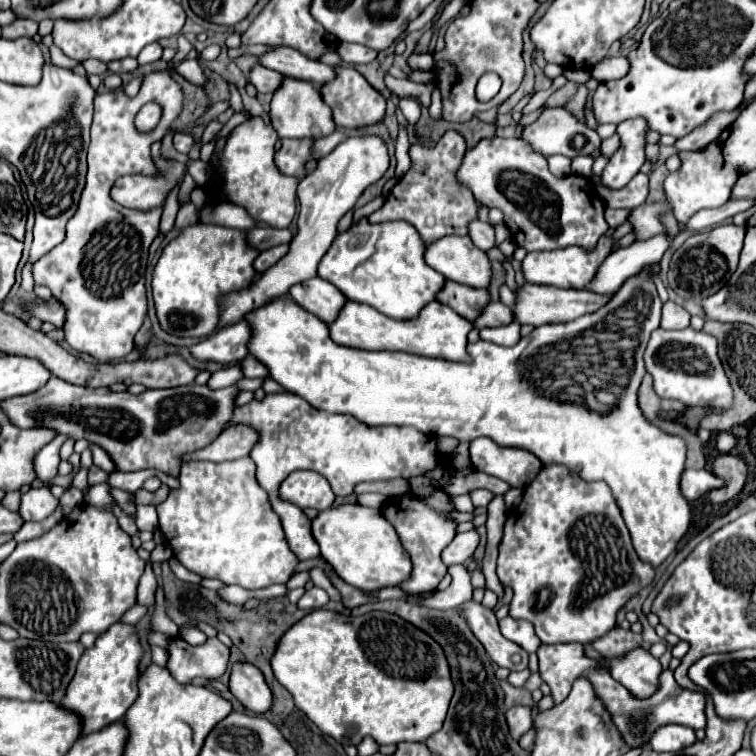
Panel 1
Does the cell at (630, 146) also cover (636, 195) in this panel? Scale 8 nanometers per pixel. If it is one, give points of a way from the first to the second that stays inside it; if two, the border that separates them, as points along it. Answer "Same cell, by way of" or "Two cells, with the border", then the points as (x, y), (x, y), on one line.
Two cells, with the border (598, 182), (602, 186), (604, 186), (604, 188), (609, 188), (612, 190), (622, 189), (633, 180), (633, 177), (635, 177), (637, 173), (640, 172)

